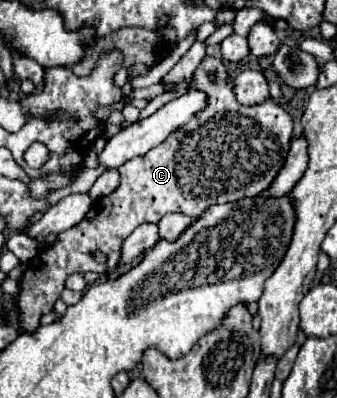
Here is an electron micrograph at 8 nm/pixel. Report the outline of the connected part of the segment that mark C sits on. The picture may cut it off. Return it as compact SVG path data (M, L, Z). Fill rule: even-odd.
M205 57L197 67L191 89L207 93L207 107L197 113L185 127L171 133L161 145L147 151L143 157L133 157L127 165L119 167L121 185L111 195L97 199L85 219L59 233L53 247L39 253L23 273L19 311L21 329L35 331L39 319L51 313L53 303L65 289L65 279L71 273L111 273L119 265L119 253L123 241L141 223L157 223L165 213L183 213L187 217L199 217L209 205L229 203L243 197L255 197L269 189L277 177L283 161L289 153L293 119L273 99L259 105L239 105L233 89L225 83L227 67L221 59ZM229 129L235 129L237 137L229 137ZM101 249L109 261L105 265L93 259L93 251Z

